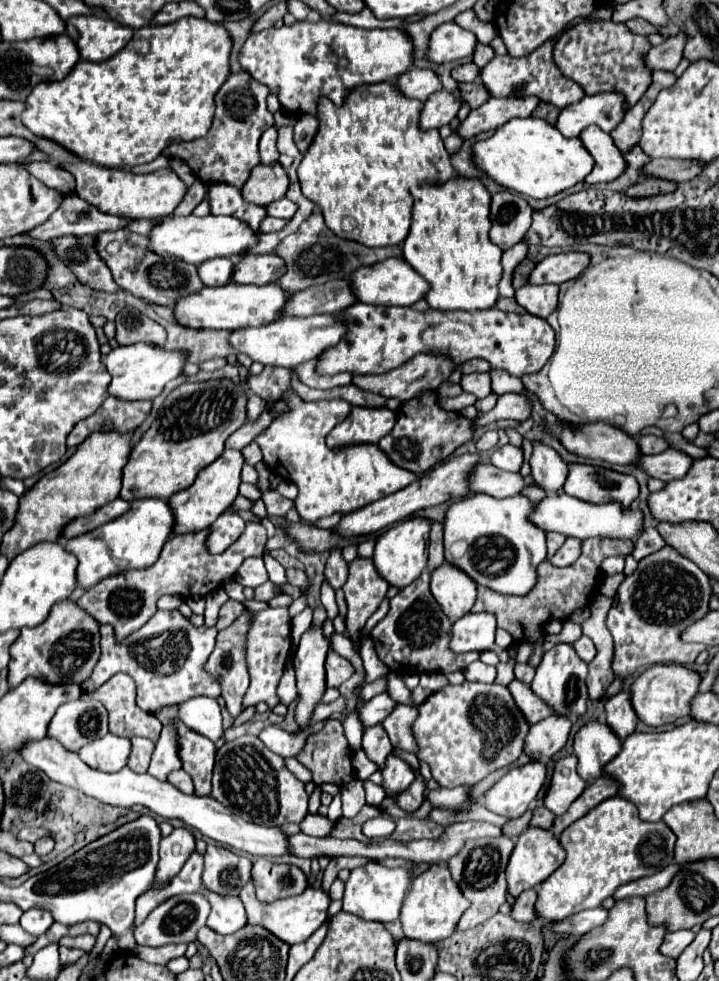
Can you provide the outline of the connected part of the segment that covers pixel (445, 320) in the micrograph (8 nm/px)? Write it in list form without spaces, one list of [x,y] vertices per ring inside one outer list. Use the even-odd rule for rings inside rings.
[[[358,301],[348,311],[342,311],[340,317],[348,321],[350,331],[340,345],[320,355],[318,371],[322,375],[336,375],[340,371],[350,371],[354,375],[384,373],[406,363],[416,353],[434,351],[452,357],[458,365],[472,357],[482,357],[492,369],[502,369],[514,377],[524,377],[528,373],[538,373],[552,357],[556,345],[556,333],[546,319],[530,313],[506,313],[496,307],[476,313],[434,309],[420,313],[410,307],[382,307]]]

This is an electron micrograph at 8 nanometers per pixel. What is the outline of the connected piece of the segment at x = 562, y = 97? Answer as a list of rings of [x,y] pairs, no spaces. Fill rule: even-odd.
[[[548,39],[538,49],[534,49],[530,55],[524,55],[524,57],[496,55],[480,73],[490,95],[494,95],[494,97],[536,95],[542,101],[552,101],[552,105],[556,105],[556,107],[566,107],[566,105],[580,101],[586,93],[584,93],[584,89],[580,89],[580,85],[576,81],[564,77],[562,71],[558,69],[558,65],[554,63],[554,45],[556,45],[556,39]]]

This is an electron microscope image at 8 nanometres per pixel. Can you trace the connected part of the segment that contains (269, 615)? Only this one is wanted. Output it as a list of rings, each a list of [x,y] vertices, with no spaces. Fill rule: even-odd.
[[[268,607],[268,609],[252,613],[252,615],[254,615],[254,621],[248,631],[248,647],[246,647],[250,687],[244,695],[242,705],[248,707],[248,705],[256,705],[260,701],[266,701],[272,709],[278,703],[276,685],[282,677],[284,665],[288,659],[288,651],[290,651],[290,617],[288,617],[288,609],[274,609],[274,607]]]

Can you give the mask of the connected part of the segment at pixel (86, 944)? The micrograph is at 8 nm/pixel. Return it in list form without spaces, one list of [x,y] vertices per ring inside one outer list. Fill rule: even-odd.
[[[85,934],[76,937],[64,937],[60,940],[60,946],[81,949],[88,954],[92,951],[96,942],[96,937]]]

